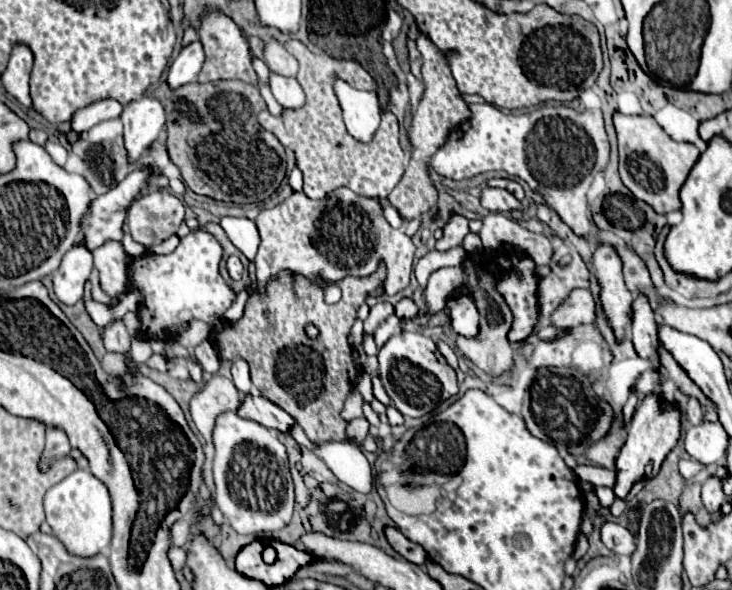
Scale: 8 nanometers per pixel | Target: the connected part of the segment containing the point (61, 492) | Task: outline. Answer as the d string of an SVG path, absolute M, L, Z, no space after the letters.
M77 469L45 493L45 513L53 535L79 557L107 551L111 543L111 499L107 487L87 469Z

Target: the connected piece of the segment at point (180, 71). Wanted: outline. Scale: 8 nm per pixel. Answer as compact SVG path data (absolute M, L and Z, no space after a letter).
M195 41L189 47L183 47L167 73L169 89L177 89L181 85L193 83L197 79L197 73L201 71L201 65L203 65L201 43Z

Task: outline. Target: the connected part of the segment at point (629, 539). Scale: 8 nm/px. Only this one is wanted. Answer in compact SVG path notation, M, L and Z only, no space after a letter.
M603 523L601 525L601 541L605 543L605 547L609 547L613 553L617 555L631 555L631 551L635 551L635 541L633 535L629 533L629 529L625 529L619 523Z

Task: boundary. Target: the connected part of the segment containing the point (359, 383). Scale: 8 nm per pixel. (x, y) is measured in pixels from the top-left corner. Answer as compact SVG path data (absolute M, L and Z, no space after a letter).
M365 372L359 374L356 380L356 389L361 393L363 399L371 403L374 399L373 391L372 391L372 383L371 376Z

